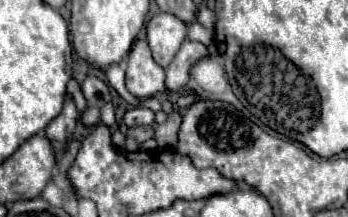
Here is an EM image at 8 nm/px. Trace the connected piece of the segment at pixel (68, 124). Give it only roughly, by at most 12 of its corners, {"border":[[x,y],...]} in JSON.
{"border":[[66,99],[62,113],[46,127],[50,141],[72,139],[78,111]]}

